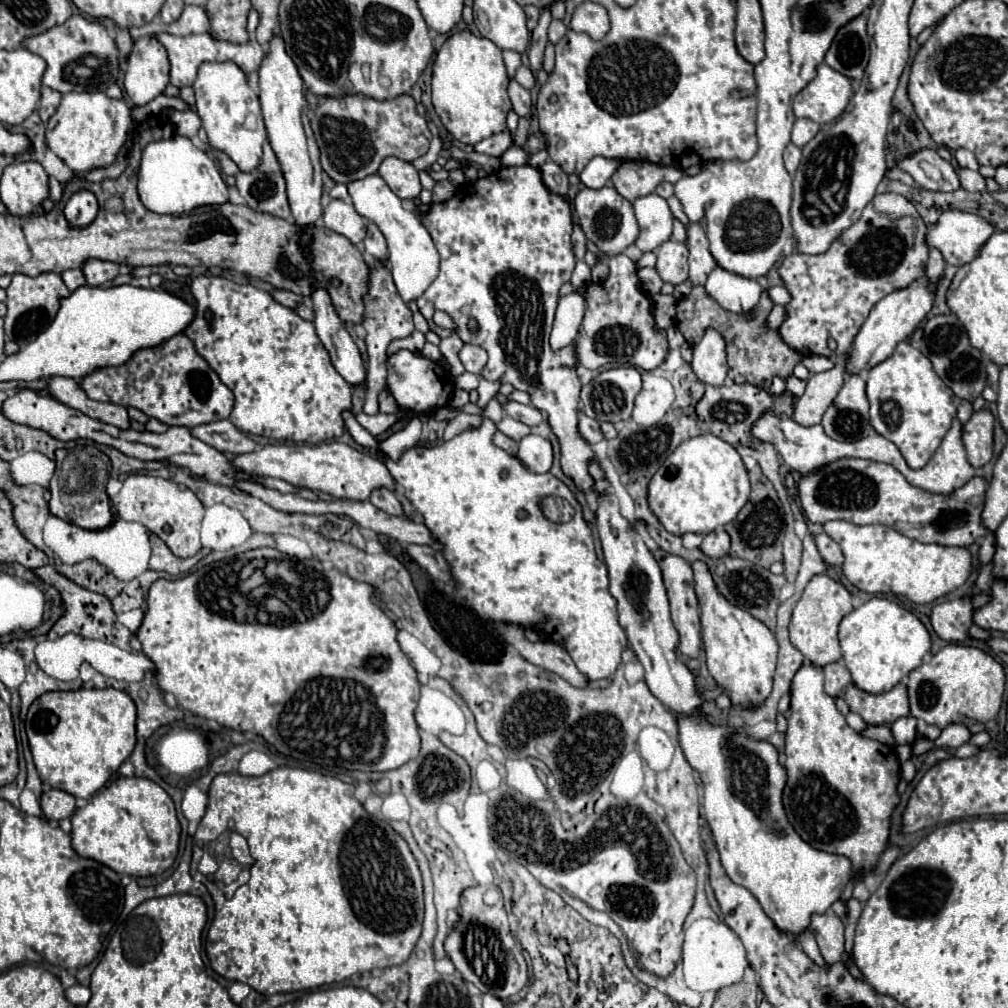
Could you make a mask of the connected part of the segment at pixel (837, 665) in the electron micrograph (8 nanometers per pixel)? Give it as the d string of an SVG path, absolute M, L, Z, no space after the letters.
M835 661L823 667L823 675L825 675L825 691L835 697L839 695L849 683L851 683L851 675L845 667L843 661Z

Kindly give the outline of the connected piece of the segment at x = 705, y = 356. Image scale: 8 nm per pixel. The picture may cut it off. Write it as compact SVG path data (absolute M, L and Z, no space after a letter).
M707 329L703 339L693 345L691 367L699 381L707 385L723 385L727 379L727 345L725 339L715 331Z

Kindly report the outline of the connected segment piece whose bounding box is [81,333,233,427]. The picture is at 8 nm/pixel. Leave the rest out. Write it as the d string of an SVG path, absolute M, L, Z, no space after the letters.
M181 333L159 347L137 351L131 361L121 367L97 369L83 379L81 387L95 401L137 407L147 417L155 417L165 425L197 427L227 419L233 411L231 389L219 381L205 359L195 351L193 343Z

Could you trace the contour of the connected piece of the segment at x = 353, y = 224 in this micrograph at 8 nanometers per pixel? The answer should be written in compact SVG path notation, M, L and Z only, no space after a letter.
M331 199L323 207L323 223L327 229L345 235L353 245L365 239L367 221L355 211L355 207L341 199Z

